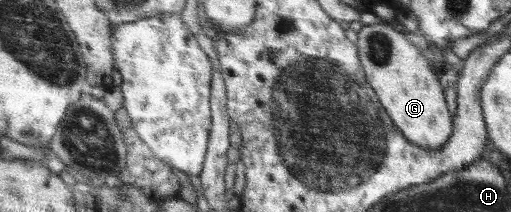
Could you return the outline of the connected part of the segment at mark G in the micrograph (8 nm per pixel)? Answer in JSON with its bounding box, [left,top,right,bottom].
[358,23,454,152]

